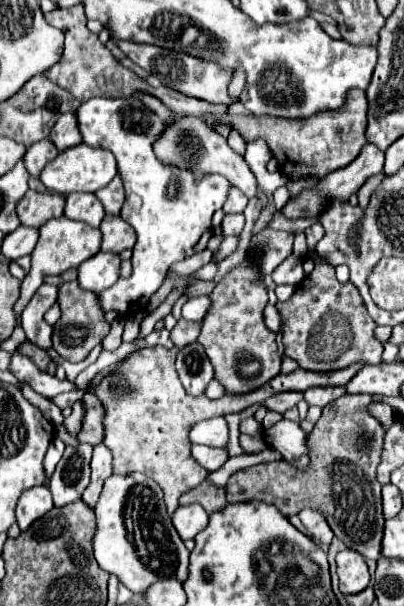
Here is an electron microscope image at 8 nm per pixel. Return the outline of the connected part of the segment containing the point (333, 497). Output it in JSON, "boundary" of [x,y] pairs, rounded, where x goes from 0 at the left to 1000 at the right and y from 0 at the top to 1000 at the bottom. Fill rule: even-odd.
{"boundary":[[[854,650],[809,667],[760,723],[770,749],[770,772],[760,779],[730,779],[705,759],[601,772],[567,789],[562,825],[651,825],[686,835],[700,851],[775,838],[804,851],[829,884],[859,904],[884,908],[903,921],[933,924],[943,917],[953,865],[943,845],[943,799],[933,795],[953,706],[918,686],[913,667],[923,667],[918,650]]]}

